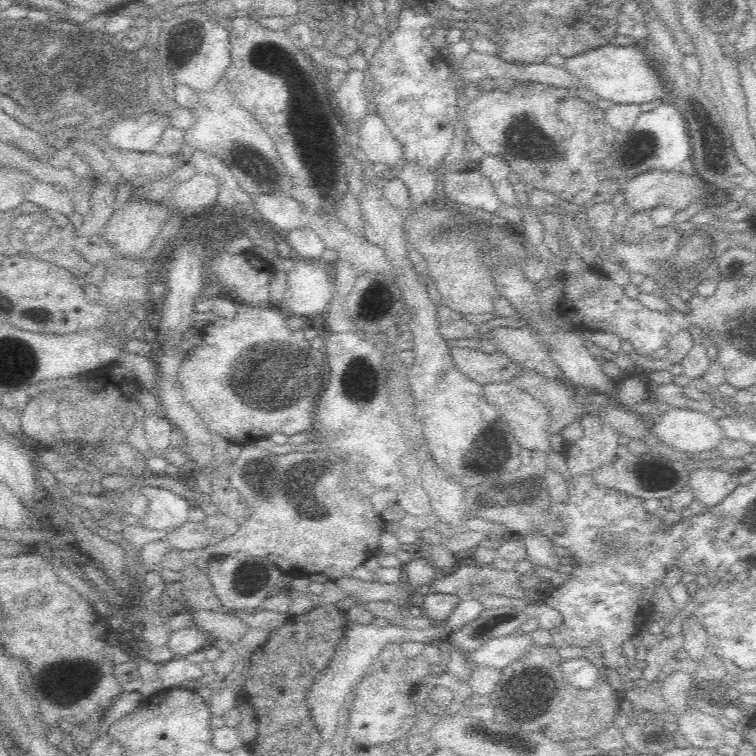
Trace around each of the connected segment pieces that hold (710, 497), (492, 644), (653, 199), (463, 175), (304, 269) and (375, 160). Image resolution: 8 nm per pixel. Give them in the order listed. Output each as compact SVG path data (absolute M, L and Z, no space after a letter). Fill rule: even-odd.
M687 465L688 478L690 477L688 488L694 492L694 498L708 508L722 502L738 486L736 474L728 474L718 468L692 469L694 465Z
M528 634L522 636L504 636L494 638L484 648L478 648L470 660L476 666L494 666L494 668L506 668L514 660L524 656L524 652L532 648L532 640Z
M650 170L624 182L624 198L634 212L652 210L656 206L668 206L670 210L680 212L686 206L690 206L694 200L702 198L706 192L708 188L698 176L690 176L682 172L666 172L666 170Z
M478 170L441 174L440 188L446 192L446 196L441 196L443 200L464 204L473 214L494 213L501 204L492 181ZM470 208L476 208L476 212Z
M302 260L288 272L286 287L276 298L275 305L280 304L292 314L310 318L310 314L321 314L332 300L334 284L326 268L316 260Z
M368 114L364 118L364 124L360 124L358 134L361 158L366 159L370 165L390 164L390 168L394 168L396 162L403 162L400 144L392 140L388 128L384 126L384 120L376 114Z

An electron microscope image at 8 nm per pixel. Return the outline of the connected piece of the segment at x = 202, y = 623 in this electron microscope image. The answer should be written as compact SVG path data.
M198 610L193 612L192 623L205 630L212 640L222 639L234 643L240 641L247 624L236 614L214 610Z

